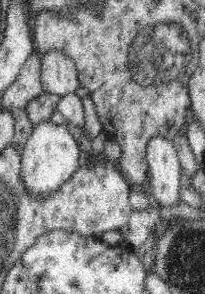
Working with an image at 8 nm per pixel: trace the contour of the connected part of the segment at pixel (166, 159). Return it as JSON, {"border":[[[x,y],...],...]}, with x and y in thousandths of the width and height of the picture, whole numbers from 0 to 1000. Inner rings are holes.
{"border":[[[751,466],[712,493],[712,534],[737,612],[722,643],[785,704],[878,690],[883,554],[839,476]]]}

